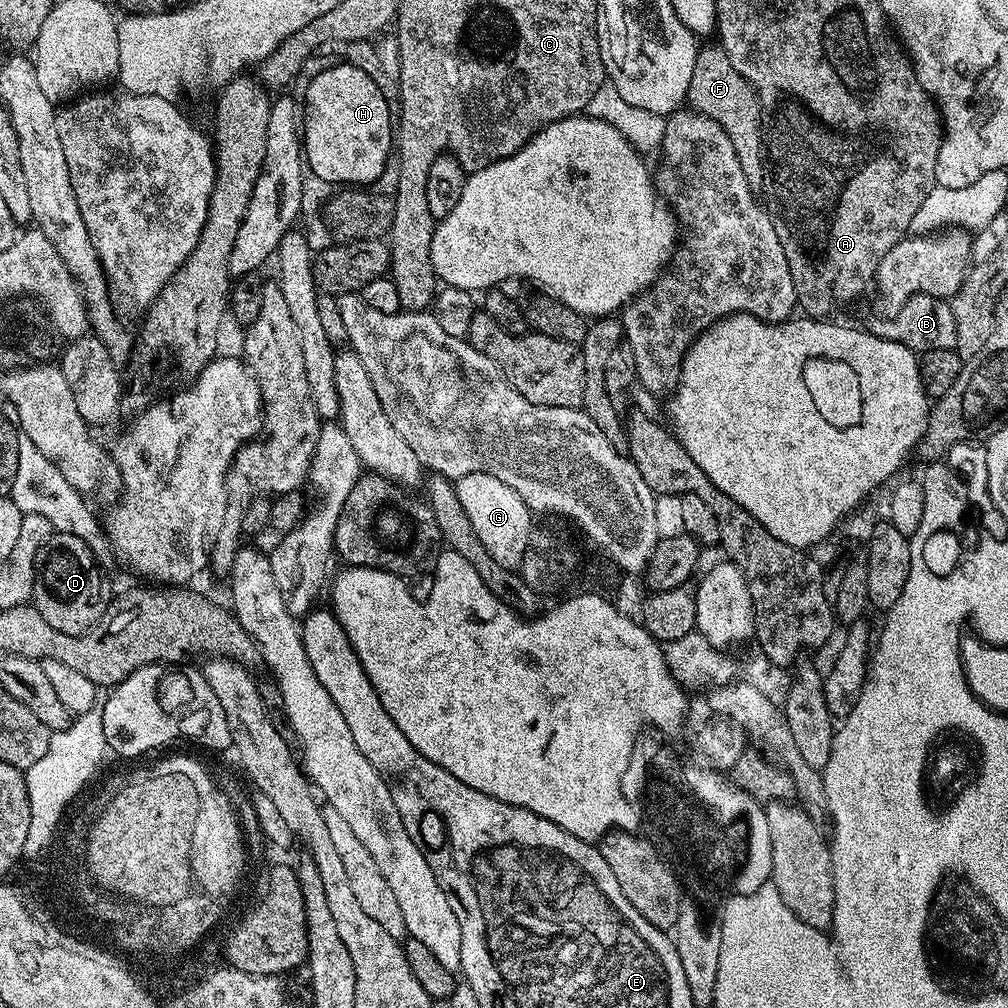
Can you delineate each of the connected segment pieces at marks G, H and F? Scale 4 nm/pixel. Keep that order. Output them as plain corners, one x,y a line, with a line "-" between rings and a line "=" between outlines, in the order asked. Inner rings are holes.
466,474
455,481
458,502
462,502
462,510
466,510
466,518
470,518
474,526
474,534
478,534
478,542
490,550
494,562
503,568
515,569
522,562
528,549
528,539
532,537
534,513
522,502
522,498
506,482
498,482
490,474
=
336,64
323,68
317,76
315,76
308,84
306,90
306,98
302,101
302,147
303,159
306,161
307,167
312,167
313,177
316,180
325,180
330,186
339,186
346,178
370,178
374,176
378,180
385,175
384,167
388,162
388,151
394,148
394,112
388,109
388,100
384,97
382,89
376,85
376,80
364,68
359,68
356,64
=
708,42
696,53
694,74
690,74
687,107
693,112
702,114
722,126
726,134
730,134
730,142
734,142
734,154
738,154
738,162
742,162
742,174
753,186
760,186
764,176
766,180
766,157
764,155
764,137
762,135
762,113
760,99
754,86
726,58
724,49
719,43

